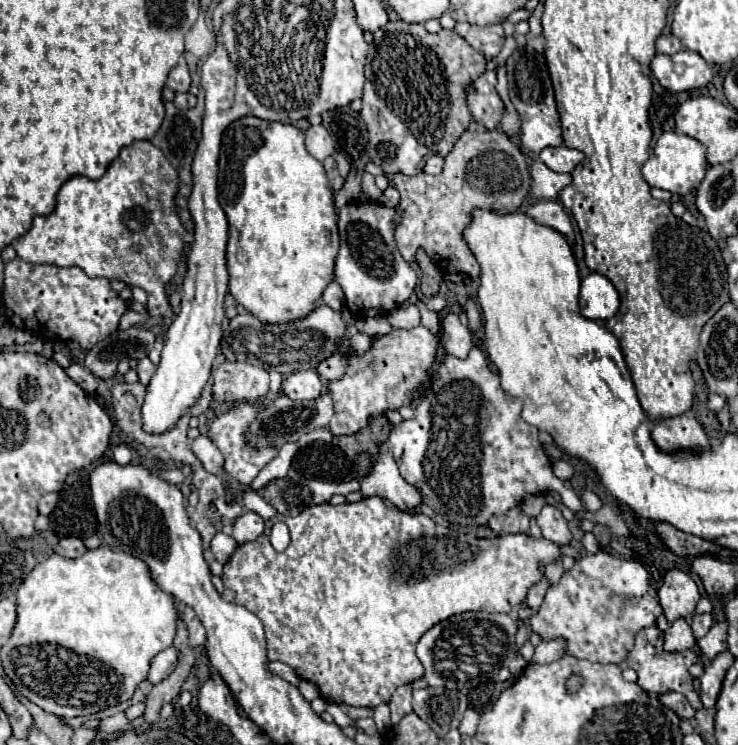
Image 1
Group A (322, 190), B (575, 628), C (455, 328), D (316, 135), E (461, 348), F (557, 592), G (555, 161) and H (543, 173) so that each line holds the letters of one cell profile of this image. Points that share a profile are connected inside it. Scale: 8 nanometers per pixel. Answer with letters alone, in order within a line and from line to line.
A
B F
C E
D
G
H

